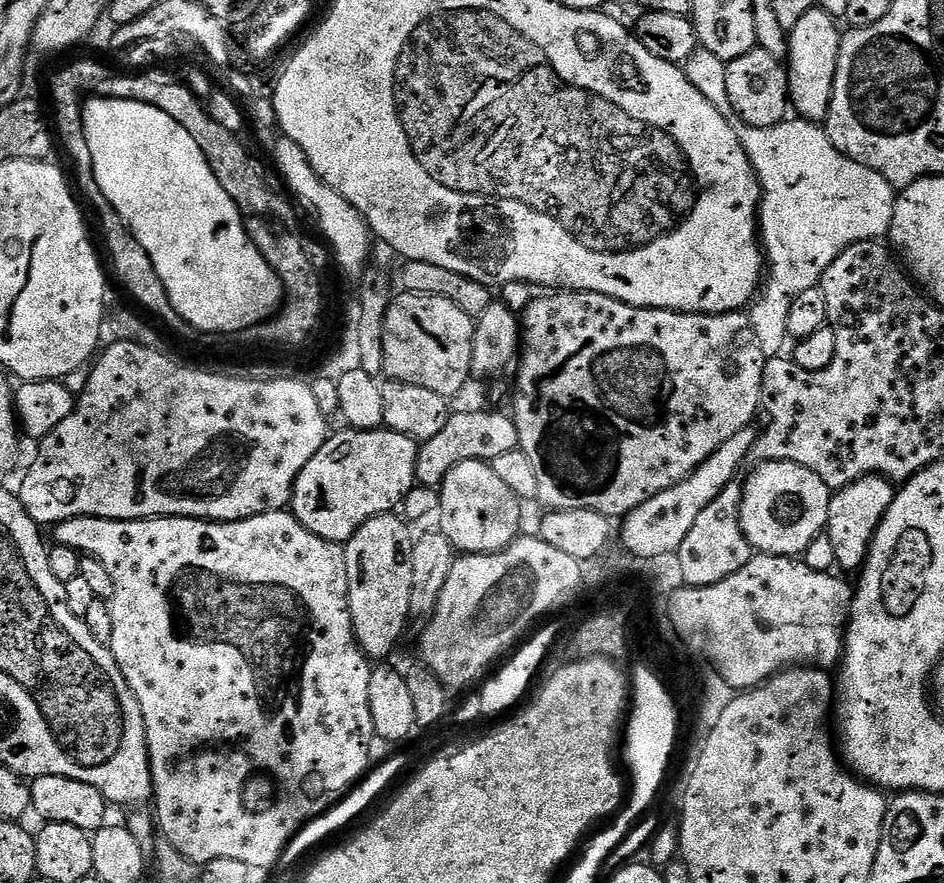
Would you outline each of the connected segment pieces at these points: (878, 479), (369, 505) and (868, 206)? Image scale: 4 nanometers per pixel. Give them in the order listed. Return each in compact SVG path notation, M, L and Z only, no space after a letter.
M867 476L850 486L839 489L830 502L830 514L826 521L826 534L834 542L834 554L837 565L853 574L859 573L868 559L872 548L872 539L876 536L878 526L884 521L884 515L894 502L897 489L893 481L883 476Z
M385 427L369 432L333 432L298 474L292 487L290 511L299 524L318 534L318 538L343 546L366 521L403 505L409 492L417 487L417 451L417 441Z
M786 118L769 128L751 128L749 124L740 122L735 129L752 169L760 179L758 236L766 257L766 279L758 299L751 305L750 319L765 357L776 358L783 353L780 351L784 348L784 340L789 339L786 318L790 318L794 298L817 287L830 262L834 262L842 250L863 240L880 240L891 233L898 192L890 182L886 182L886 178L882 178L882 174L839 152L819 123L803 118Z

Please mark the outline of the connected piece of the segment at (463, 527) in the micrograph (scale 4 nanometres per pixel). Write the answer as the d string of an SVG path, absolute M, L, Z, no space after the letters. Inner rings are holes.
M467 460L454 466L444 476L440 493L439 531L452 543L460 554L484 556L488 552L501 552L521 535L521 501L510 488L494 474L491 463L482 460Z

